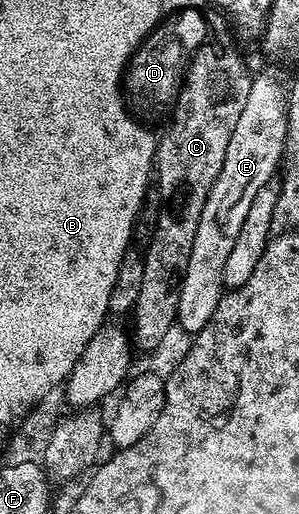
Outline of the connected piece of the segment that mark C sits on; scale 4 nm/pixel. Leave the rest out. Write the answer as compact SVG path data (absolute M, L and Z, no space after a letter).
M207 40L198 51L192 56L190 65L182 79L182 86L179 88L177 102L172 107L174 119L170 122L170 127L166 130L166 135L160 138L154 152L154 174L156 175L156 191L159 194L159 222L156 224L156 232L152 236L150 243L144 251L144 280L140 284L140 296L136 296L136 304L132 311L134 318L134 330L132 329L132 346L135 351L154 350L170 334L170 329L175 329L178 321L178 293L182 287L182 273L186 270L188 260L192 256L192 240L196 240L196 224L200 224L200 212L204 212L204 200L208 200L208 192L212 192L212 184L216 184L216 176L220 176L220 168L224 168L224 156L228 153L228 144L232 141L232 132L236 129L236 124L240 121L240 116L244 113L244 104L248 101L250 91L250 80L252 70L246 67L246 62L230 46L225 46L222 42Z

